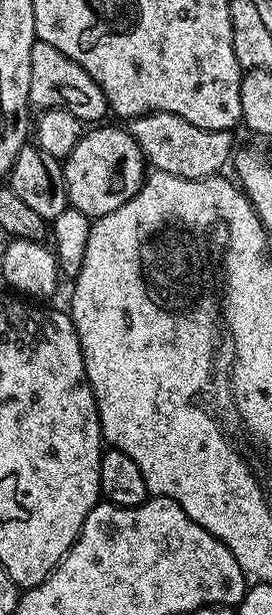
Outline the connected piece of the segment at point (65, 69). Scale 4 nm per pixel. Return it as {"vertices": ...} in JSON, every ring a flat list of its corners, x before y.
{"vertices":[[39,41,33,45,32,80,28,102,33,108,40,107,39,109,68,108,74,113,74,117,92,125,99,124,103,120,100,118,104,114,107,116,110,111,107,97,102,93,100,86,86,73,86,69,70,61,70,57,58,53,54,45,46,45]]}

